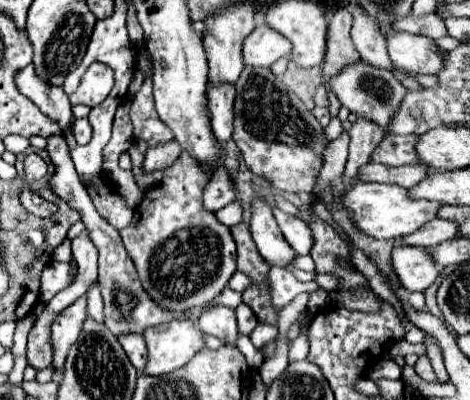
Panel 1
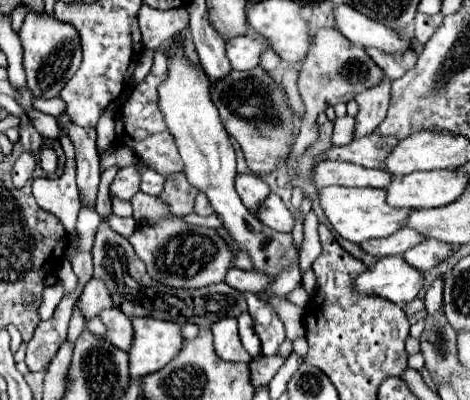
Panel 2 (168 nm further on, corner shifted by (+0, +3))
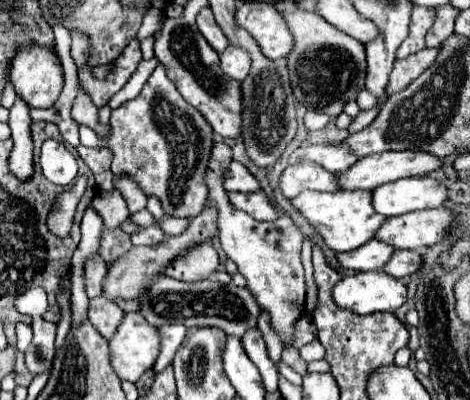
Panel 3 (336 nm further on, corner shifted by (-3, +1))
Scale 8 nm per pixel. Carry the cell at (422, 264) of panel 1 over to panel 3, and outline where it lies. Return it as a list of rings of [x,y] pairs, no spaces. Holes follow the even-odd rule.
[[[384,270],[344,276],[334,286],[334,302],[356,314],[392,312],[406,302],[408,286],[398,278],[388,278]]]

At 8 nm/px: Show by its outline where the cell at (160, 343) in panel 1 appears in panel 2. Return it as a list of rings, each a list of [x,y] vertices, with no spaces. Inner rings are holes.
[[[131,318],[133,342],[129,348],[129,376],[147,376],[169,364],[181,350],[183,336],[177,324],[155,318]]]

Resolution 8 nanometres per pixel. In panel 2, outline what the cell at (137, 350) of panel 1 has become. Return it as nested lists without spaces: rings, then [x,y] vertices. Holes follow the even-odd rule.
[[[109,308],[99,314],[101,322],[107,328],[107,338],[113,346],[119,350],[129,350],[129,344],[133,340],[133,326],[131,320],[117,308]]]

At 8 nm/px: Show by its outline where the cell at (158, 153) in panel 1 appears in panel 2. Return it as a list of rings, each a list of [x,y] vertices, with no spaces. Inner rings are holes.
[[[141,162],[129,168],[121,168],[117,172],[117,176],[113,178],[111,186],[109,186],[109,196],[111,198],[119,198],[119,200],[131,200],[135,196],[135,192],[139,192],[139,166],[143,166]]]

